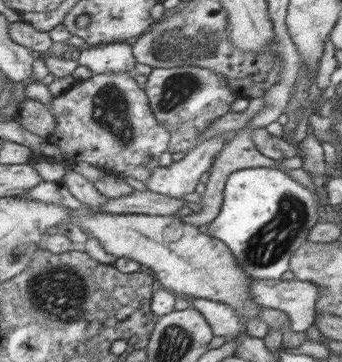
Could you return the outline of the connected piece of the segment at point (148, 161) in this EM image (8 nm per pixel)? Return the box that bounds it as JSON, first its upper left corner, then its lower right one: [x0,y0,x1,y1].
[49,74,170,183]

